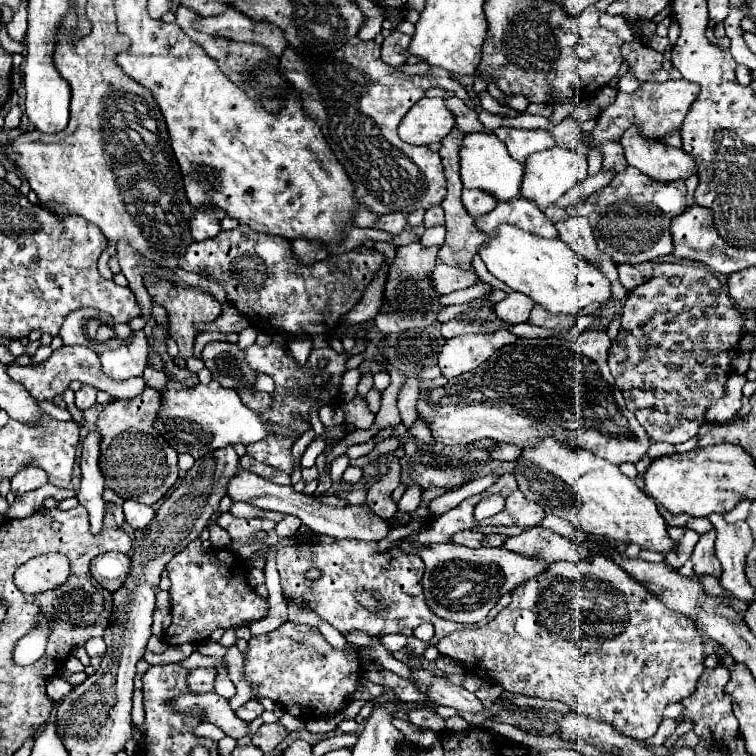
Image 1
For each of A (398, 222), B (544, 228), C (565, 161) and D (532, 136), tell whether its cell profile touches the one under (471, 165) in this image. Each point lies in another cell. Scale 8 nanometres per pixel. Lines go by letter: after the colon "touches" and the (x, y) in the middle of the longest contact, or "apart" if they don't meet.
A: apart
B: touches (509, 199)
C: touches (520, 180)
D: touches (506, 148)

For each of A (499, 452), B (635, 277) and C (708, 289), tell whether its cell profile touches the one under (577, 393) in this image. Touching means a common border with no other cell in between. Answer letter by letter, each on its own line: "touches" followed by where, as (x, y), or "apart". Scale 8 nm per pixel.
A: touches (509, 443)
B: apart
C: touches (624, 398)

